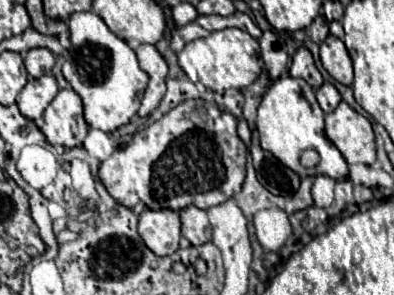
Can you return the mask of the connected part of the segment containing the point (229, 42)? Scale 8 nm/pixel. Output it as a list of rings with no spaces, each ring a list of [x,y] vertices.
[[[222,29],[214,31],[204,39],[188,43],[178,54],[178,64],[193,82],[201,82],[212,91],[224,89],[244,89],[256,81],[262,71],[262,59],[258,55],[258,41],[252,39],[242,29]]]

